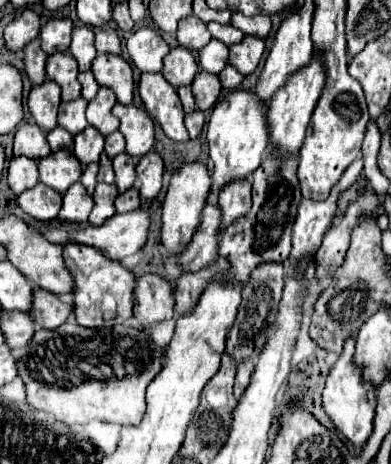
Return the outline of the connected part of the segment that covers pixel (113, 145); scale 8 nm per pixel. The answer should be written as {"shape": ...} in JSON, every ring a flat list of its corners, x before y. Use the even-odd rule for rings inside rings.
{"shape":[[113,132,105,140,107,140,105,142,105,154,109,158,115,158,119,152,125,152,125,138,121,132]]}

